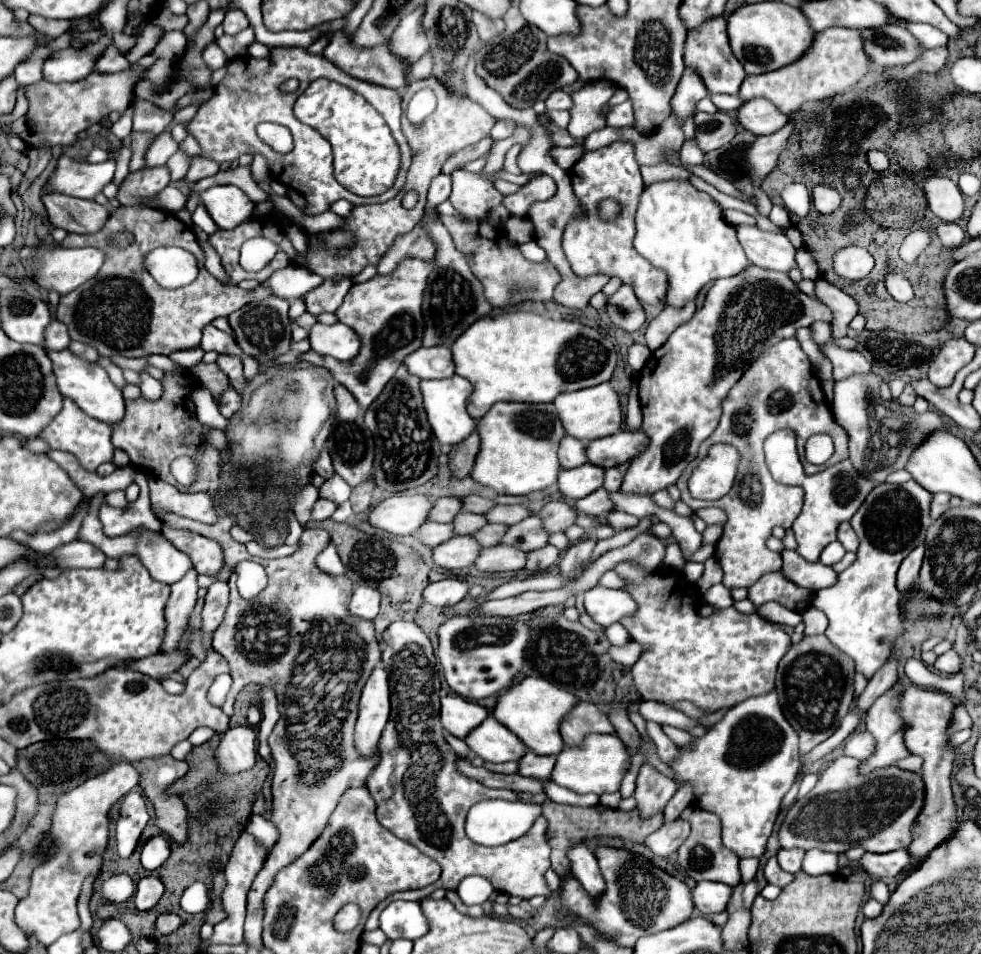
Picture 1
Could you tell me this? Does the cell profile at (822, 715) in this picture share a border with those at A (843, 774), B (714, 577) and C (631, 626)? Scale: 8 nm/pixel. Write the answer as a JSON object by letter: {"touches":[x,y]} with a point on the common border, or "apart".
{"A":"apart","B":"apart","C":{"touches":[778,666]}}

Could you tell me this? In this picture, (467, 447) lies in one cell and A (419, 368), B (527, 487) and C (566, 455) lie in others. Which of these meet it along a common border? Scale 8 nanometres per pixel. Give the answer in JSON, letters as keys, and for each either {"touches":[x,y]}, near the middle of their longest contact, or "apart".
{"A":"apart","B":{"touches":[476,452]},"C":"apart"}

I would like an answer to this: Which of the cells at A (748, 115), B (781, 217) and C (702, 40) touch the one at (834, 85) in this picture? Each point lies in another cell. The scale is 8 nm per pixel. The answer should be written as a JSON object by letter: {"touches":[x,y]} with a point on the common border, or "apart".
{"A":{"touches":[771,102]},"B":"apart","C":{"touches":[740,84]}}

